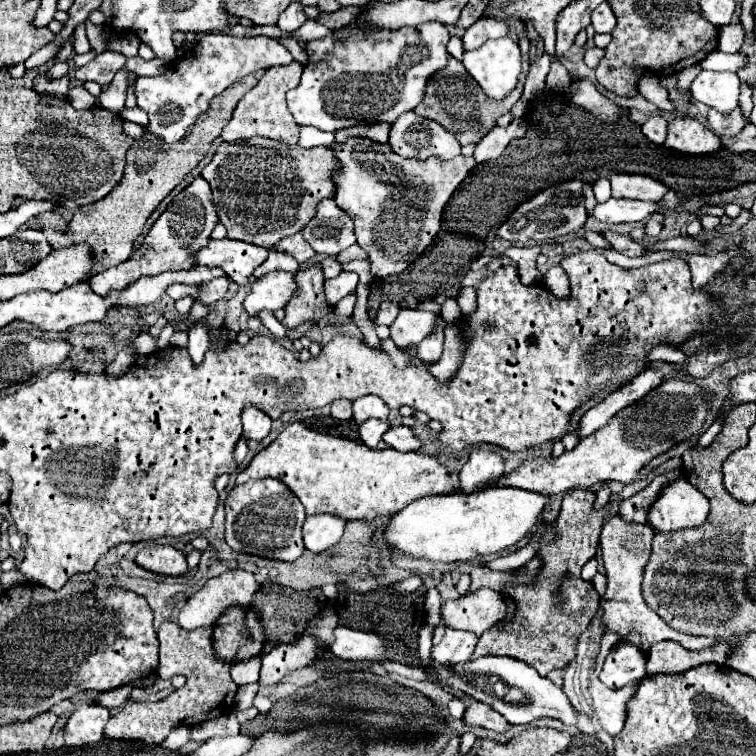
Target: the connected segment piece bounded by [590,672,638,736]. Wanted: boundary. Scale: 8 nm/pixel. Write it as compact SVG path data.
M594 672L590 674L590 694L594 700L594 710L600 718L600 726L616 736L622 728L624 728L624 720L626 720L626 702L630 700L630 696L634 694L638 682L628 684L620 690L610 690L608 686L604 686L598 676L594 676Z

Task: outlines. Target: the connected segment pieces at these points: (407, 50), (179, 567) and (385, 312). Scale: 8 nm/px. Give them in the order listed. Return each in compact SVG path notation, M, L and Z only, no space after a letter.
M352 22L336 35L332 56L304 66L300 84L286 94L288 108L298 124L330 132L362 122L392 124L400 114L420 104L428 78L446 66L448 40L450 30L436 22L406 26L396 32L366 30Z
M148 544L138 552L136 564L156 574L168 574L168 576L178 576L188 572L186 554L168 544Z
M384 301L383 304L388 304L385 306L390 306L390 307L383 307L383 310L380 310L378 312L374 322L376 324L385 325L389 327L392 324L392 322L394 322L394 320L396 319L400 311L400 307L399 305L391 301Z

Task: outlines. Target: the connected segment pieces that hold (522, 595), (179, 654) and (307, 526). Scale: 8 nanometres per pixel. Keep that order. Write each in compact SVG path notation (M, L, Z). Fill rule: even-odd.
M570 490L562 498L560 514L554 522L542 522L538 530L528 538L530 544L540 544L536 558L542 560L542 572L538 572L538 580L530 580L530 584L520 582L514 584L518 572L496 572L486 566L474 566L470 576L472 584L470 590L476 586L488 586L492 590L502 590L502 596L508 606L508 614L504 620L494 624L494 628L486 630L476 646L476 652L472 658L484 656L484 654L498 654L498 656L512 656L518 660L524 660L528 666L536 668L540 676L544 672L550 672L554 668L562 668L572 662L576 656L576 640L580 632L590 624L590 620L596 616L600 608L600 596L594 590L592 582L586 582L580 578L580 568L596 554L598 548L598 536L604 524L604 518L608 516L610 504L596 508L596 492L592 490ZM546 530L556 532L556 538L552 542L542 542ZM562 592L566 598L562 608L554 608L552 594Z
M164 622L158 630L160 640L160 676L186 676L186 684L180 690L174 690L160 702L133 702L126 704L132 687L124 685L116 690L102 692L96 702L104 708L118 708L118 712L108 720L104 734L118 740L142 740L146 744L160 744L172 728L180 724L198 724L234 710L234 696L238 686L230 678L230 664L220 662L212 654L212 628L184 630L174 622Z
M330 514L308 516L302 526L306 550L320 554L320 552L332 548L342 538L344 524L346 524L346 520L342 520L338 516L330 516Z

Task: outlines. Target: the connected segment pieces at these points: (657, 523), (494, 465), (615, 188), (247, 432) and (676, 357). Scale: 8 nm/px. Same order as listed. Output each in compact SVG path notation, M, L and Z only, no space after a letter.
M684 476L662 488L650 506L648 522L658 532L694 528L704 524L708 516L708 500Z
M476 448L458 474L460 488L462 492L476 492L490 488L494 480L502 476L502 470L504 470L504 460L498 452Z
M614 174L614 176L610 176L610 182L612 182L612 196L614 198L658 202L668 192L668 188L662 182L658 182L650 176Z
M248 406L248 408L242 412L242 424L244 424L244 432L242 432L244 438L262 440L262 438L268 436L270 426L272 426L272 420L270 420L270 416L266 416L260 408Z
M666 345L656 346L647 356L648 362L664 361L678 364L684 364L688 360L688 357L684 352Z

